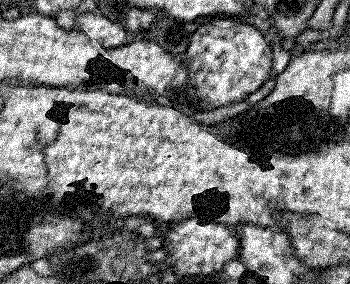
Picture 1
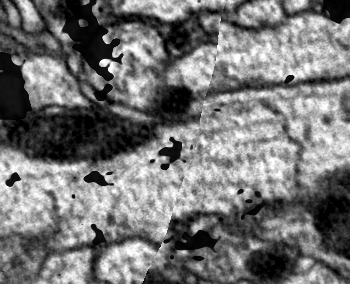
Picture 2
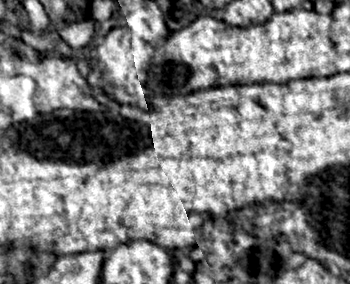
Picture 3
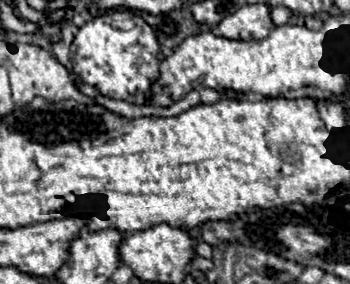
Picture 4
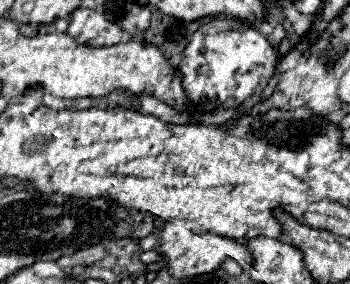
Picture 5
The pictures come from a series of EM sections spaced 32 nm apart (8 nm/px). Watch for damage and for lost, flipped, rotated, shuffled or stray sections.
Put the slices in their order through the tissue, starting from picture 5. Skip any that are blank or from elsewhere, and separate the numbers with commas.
5, 4, 1, 2, 3

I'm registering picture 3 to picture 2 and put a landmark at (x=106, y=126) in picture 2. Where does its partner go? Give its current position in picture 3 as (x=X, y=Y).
(x=115, y=128)

